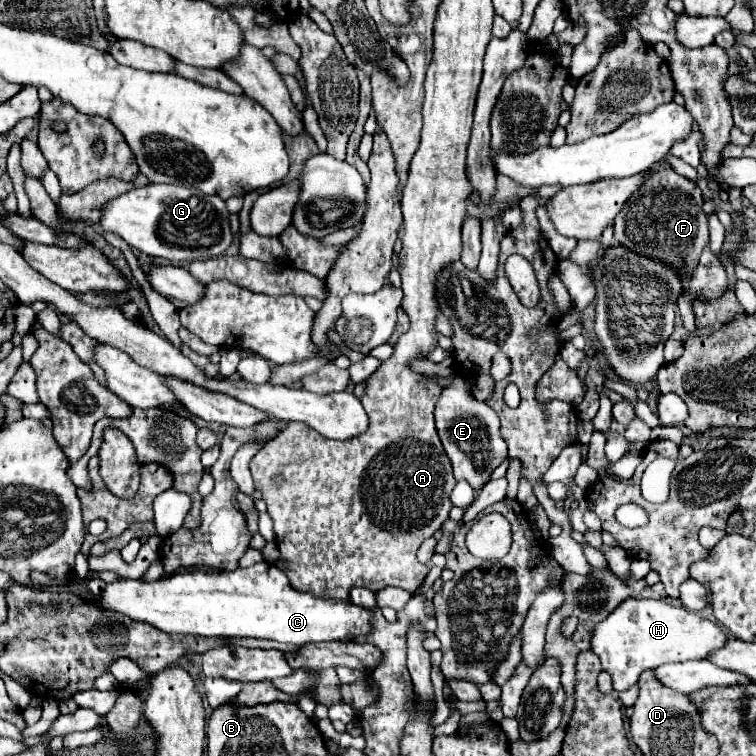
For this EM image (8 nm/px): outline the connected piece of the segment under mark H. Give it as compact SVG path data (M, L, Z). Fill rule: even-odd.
M635 597L625 599L591 631L591 651L601 659L602 669L611 676L613 690L617 693L635 685L647 669L655 669L669 661L705 659L709 651L721 647L725 641L725 633L715 623L685 607Z

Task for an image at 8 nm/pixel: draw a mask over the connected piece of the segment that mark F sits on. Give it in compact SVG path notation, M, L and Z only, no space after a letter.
M661 161L649 169L645 183L619 211L615 219L615 241L647 257L671 263L679 271L685 271L689 279L699 263L701 251L709 245L707 215L701 211L701 203L703 193L697 183L675 173L667 161Z

